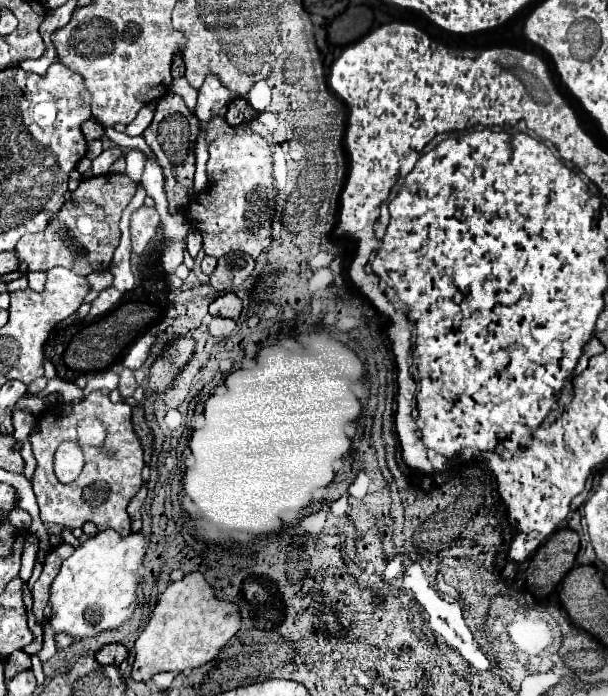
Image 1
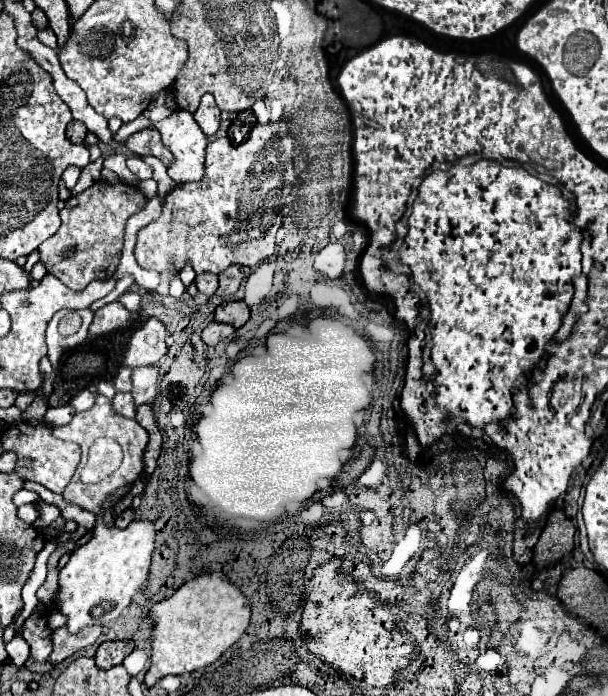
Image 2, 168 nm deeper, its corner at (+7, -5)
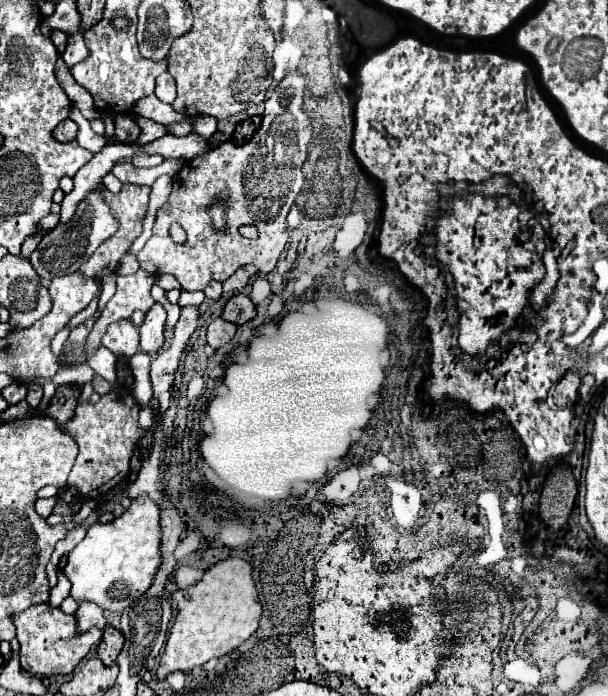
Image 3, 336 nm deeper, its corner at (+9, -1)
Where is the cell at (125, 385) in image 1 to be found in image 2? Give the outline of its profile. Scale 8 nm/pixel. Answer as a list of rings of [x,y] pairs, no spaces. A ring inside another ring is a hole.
[[[146,365],[146,367],[134,369],[132,383],[134,383],[134,391],[132,391],[134,403],[136,405],[152,403],[158,395],[158,367]]]

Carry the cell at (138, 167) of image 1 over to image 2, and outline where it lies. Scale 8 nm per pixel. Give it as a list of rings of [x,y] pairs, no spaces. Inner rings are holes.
[[[136,155],[128,159],[128,167],[130,167],[140,179],[150,179],[150,177],[152,177],[152,167],[146,165],[146,163],[144,163],[140,157],[136,157]]]

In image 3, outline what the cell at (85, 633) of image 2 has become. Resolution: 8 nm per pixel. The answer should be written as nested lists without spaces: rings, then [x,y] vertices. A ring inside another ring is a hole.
[[[84,603],[78,607],[78,611],[74,613],[76,615],[76,633],[86,633],[90,631],[92,627],[98,627],[104,631],[104,625],[106,625],[106,619],[104,619],[104,613],[98,605],[94,603]]]

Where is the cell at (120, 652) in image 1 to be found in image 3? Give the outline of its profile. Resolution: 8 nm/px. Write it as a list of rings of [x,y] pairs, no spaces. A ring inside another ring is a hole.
[[[106,627],[104,629],[104,637],[102,637],[100,645],[98,645],[98,657],[100,657],[100,661],[104,665],[114,663],[116,657],[118,657],[118,653],[120,653],[120,649],[122,649],[122,645],[124,645],[124,635],[120,631],[112,629],[112,627]]]

